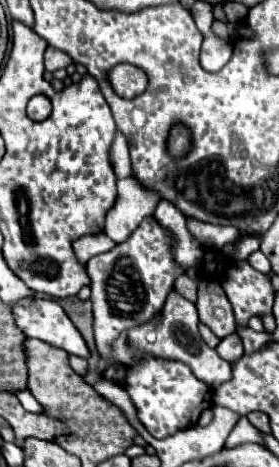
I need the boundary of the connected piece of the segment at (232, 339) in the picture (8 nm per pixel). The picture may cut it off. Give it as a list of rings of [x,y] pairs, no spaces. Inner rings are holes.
[[[233,333],[233,335],[229,335],[227,339],[223,339],[223,341],[219,343],[219,347],[217,347],[217,353],[219,353],[225,361],[229,361],[229,363],[235,363],[237,359],[241,359],[241,357],[243,357],[243,343],[241,343],[239,335]]]

